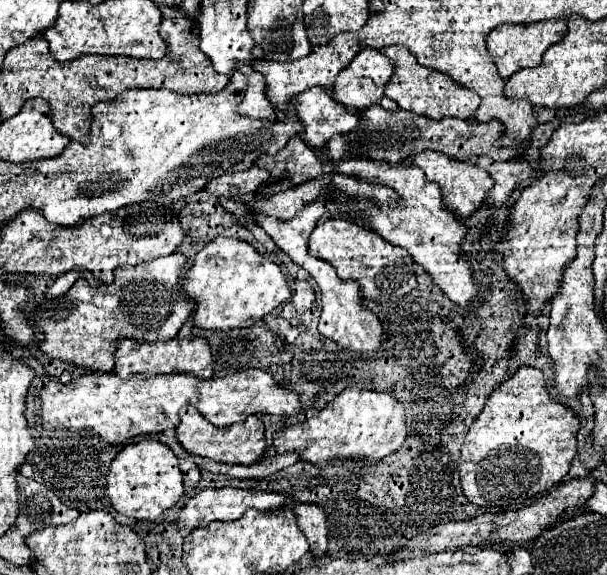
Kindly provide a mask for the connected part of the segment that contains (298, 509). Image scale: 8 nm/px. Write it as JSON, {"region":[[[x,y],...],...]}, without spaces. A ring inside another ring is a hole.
{"region":[[[297,504],[293,508],[295,516],[297,516],[297,524],[301,528],[301,532],[305,534],[307,542],[309,542],[309,550],[315,558],[321,558],[327,554],[327,516],[323,514],[321,506],[315,504]]]}

